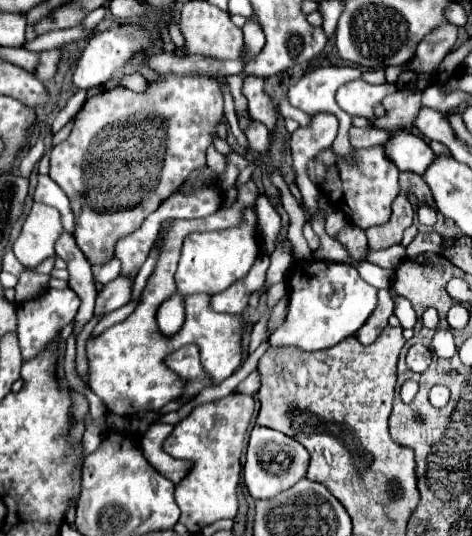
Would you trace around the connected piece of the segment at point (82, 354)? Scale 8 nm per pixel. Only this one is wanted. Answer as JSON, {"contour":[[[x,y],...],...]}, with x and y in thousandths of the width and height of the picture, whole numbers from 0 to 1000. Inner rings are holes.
{"contour":[[[197,590],[191,599],[178,608],[174,619],[163,629],[161,638],[161,692],[178,716],[186,722],[186,674],[182,668],[182,647],[180,640],[191,629],[195,616],[214,593]]]}

